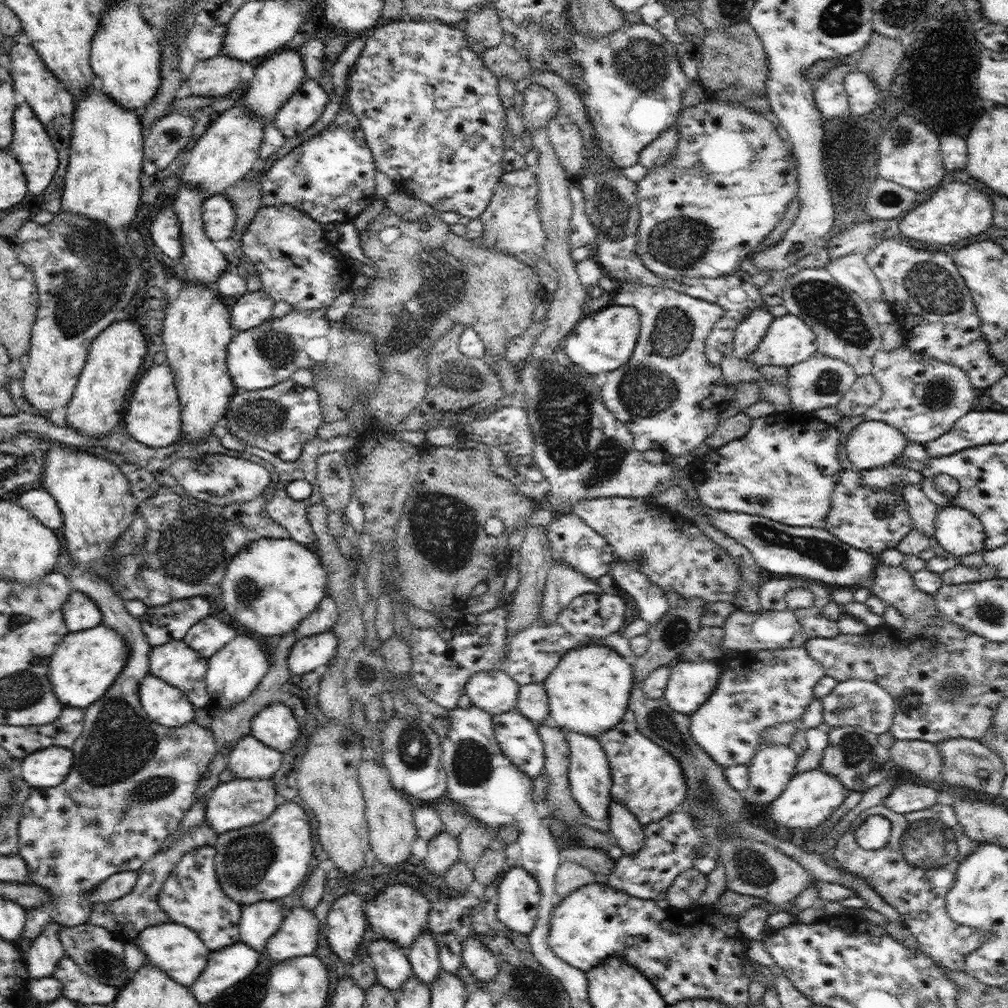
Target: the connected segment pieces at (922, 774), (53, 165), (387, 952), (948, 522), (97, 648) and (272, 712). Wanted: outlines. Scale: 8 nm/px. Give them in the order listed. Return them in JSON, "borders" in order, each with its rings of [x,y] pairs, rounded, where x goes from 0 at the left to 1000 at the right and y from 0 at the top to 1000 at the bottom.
{"borders":[[[[910,734],[887,735],[882,742],[888,759],[916,774],[929,775],[936,762],[936,752],[929,737]]],[[[25,101],[17,105],[13,117],[13,126],[13,138],[6,148],[8,153],[11,153],[21,163],[27,179],[28,191],[38,193],[44,190],[52,181],[54,172],[59,164],[58,150],[52,143],[45,125],[36,117],[28,102]]],[[[387,932],[367,934],[365,948],[371,955],[374,973],[392,985],[410,967],[403,943]]],[[[947,500],[932,502],[927,536],[942,550],[952,554],[974,548],[978,533],[975,520],[961,506]]],[[[99,618],[93,623],[68,627],[56,640],[49,657],[49,674],[58,694],[63,700],[84,703],[111,681],[115,671],[121,667],[126,656],[126,643],[123,634],[113,623]]],[[[280,697],[262,701],[248,718],[249,728],[258,736],[281,748],[289,744],[297,730],[297,720],[290,704]]]]}

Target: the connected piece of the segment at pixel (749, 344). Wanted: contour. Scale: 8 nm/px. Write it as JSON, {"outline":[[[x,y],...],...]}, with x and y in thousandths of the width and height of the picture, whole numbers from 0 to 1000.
{"outline":[[[754,305],[732,320],[727,338],[727,352],[732,356],[742,358],[744,352],[756,340],[762,324],[769,315],[762,307],[761,305]]]}

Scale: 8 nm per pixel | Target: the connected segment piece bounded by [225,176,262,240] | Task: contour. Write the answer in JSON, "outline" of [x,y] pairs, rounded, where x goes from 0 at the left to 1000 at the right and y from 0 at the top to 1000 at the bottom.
{"outline":[[[246,175],[226,187],[223,192],[233,206],[234,220],[231,235],[238,238],[239,233],[246,227],[250,216],[260,203],[259,185],[256,180],[248,178]]]}

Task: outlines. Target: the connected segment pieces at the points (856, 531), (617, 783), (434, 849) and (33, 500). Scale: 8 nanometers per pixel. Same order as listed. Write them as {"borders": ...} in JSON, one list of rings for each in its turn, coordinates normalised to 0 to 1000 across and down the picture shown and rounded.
{"borders":[[[[844,462],[834,466],[833,476],[824,492],[817,523],[835,538],[867,552],[881,545],[889,545],[893,537],[906,525],[906,518],[900,495],[890,491],[885,483],[863,485],[857,481],[853,466]]],[[[623,708],[611,720],[593,730],[602,748],[607,768],[605,792],[631,810],[637,819],[651,816],[680,798],[683,788],[681,772],[675,757],[656,740],[641,732],[633,722],[630,708]]],[[[437,825],[425,834],[425,849],[420,852],[423,861],[432,868],[440,868],[455,853],[455,835],[448,827]]],[[[27,484],[16,493],[19,501],[29,506],[44,522],[52,526],[63,522],[63,512],[56,495],[46,485]]]]}

